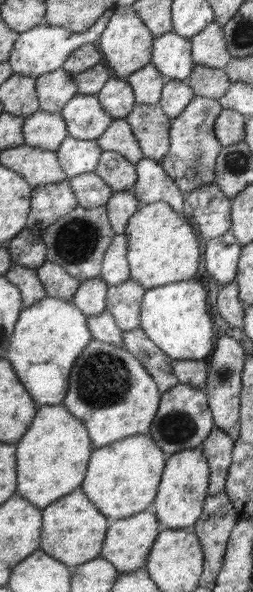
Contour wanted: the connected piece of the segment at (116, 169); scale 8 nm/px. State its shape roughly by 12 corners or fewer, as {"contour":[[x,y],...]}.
{"contour":[[104,151],[96,172],[114,192],[131,191],[135,164]]}

